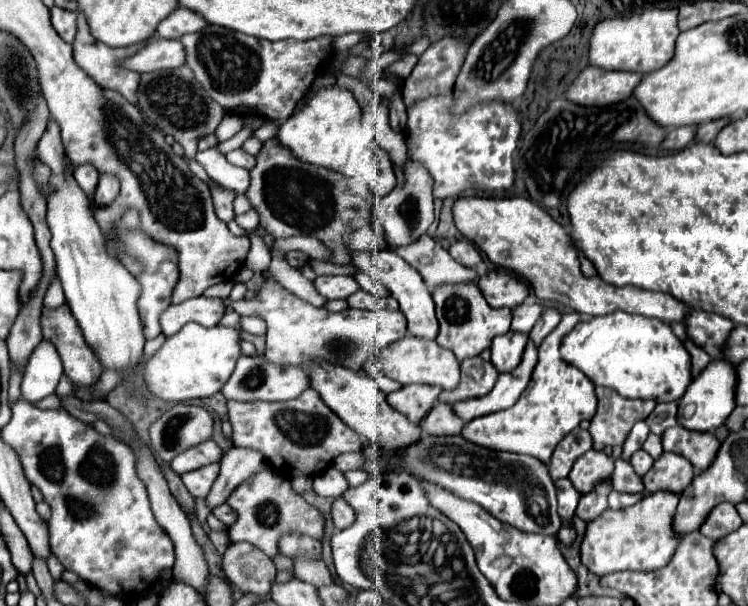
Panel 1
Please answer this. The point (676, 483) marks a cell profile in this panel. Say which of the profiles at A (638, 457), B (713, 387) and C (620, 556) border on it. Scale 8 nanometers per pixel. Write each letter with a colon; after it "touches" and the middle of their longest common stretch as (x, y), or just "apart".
A: touches (648, 469)
B: apart
C: touches (664, 489)

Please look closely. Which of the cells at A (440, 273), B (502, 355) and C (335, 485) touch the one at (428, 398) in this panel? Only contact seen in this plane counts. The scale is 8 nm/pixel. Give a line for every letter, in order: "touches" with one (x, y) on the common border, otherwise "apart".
A: apart
B: apart
C: apart

